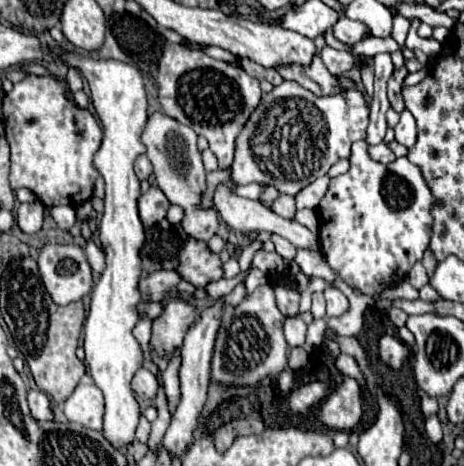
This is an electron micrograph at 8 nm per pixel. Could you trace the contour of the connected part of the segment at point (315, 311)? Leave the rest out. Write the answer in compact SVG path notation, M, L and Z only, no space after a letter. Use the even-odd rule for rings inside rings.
M322 292L313 294L310 311L315 319L326 316L326 301Z

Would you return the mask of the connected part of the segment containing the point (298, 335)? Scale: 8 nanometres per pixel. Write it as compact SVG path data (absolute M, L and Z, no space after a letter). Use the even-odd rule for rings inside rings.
M296 315L296 317L288 317L284 323L284 333L286 333L286 341L296 347L304 343L304 335L306 335L306 323Z

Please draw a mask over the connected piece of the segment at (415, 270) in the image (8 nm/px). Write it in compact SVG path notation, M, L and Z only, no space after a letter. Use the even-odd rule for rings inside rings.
M420 261L410 269L410 273L408 273L406 281L408 281L410 285L414 285L416 289L420 289L422 285L426 285L426 283L428 283L428 273L426 273L426 269L424 269L424 265L422 265Z

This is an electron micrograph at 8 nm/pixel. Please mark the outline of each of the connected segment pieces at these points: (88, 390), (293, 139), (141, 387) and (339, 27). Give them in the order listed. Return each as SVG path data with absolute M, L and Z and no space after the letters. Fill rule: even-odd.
M78 385L74 393L64 401L64 415L68 421L82 427L102 431L104 397L96 385Z
M336 77L336 87L338 87L336 95L318 97L318 95L310 93L308 89L302 89L302 85L298 85L296 81L282 81L270 93L262 95L258 107L254 109L254 113L246 121L242 133L238 135L230 183L234 183L234 185L260 183L264 187L272 185L280 193L296 195L300 189L310 185L314 179L326 175L336 161L348 159L352 143L366 137L370 103L364 97L364 93L356 89L354 81L350 81L346 77Z
M142 367L142 369L138 369L138 373L132 379L132 389L140 399L152 401L156 397L156 393L158 393L158 379L156 379L156 375L152 371Z
M340 17L332 31L334 31L334 37L338 41L348 43L348 45L352 45L352 43L356 43L356 41L360 41L360 39L364 39L368 35L368 27L364 23L352 21L348 17Z

